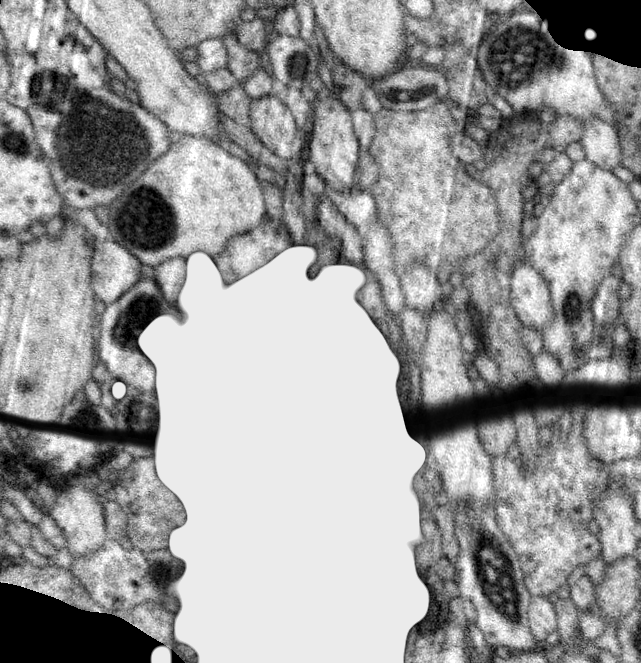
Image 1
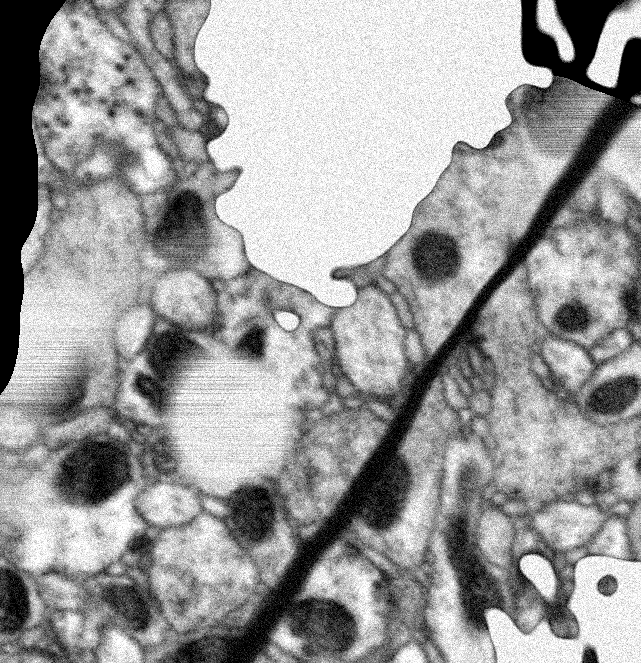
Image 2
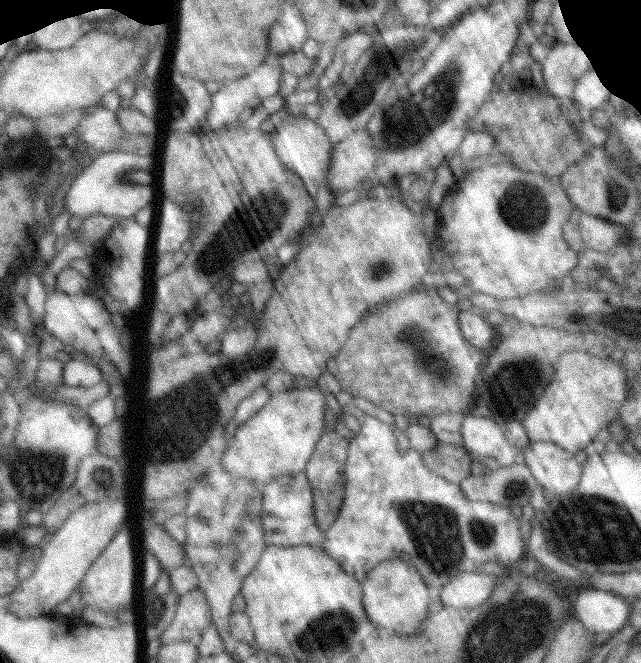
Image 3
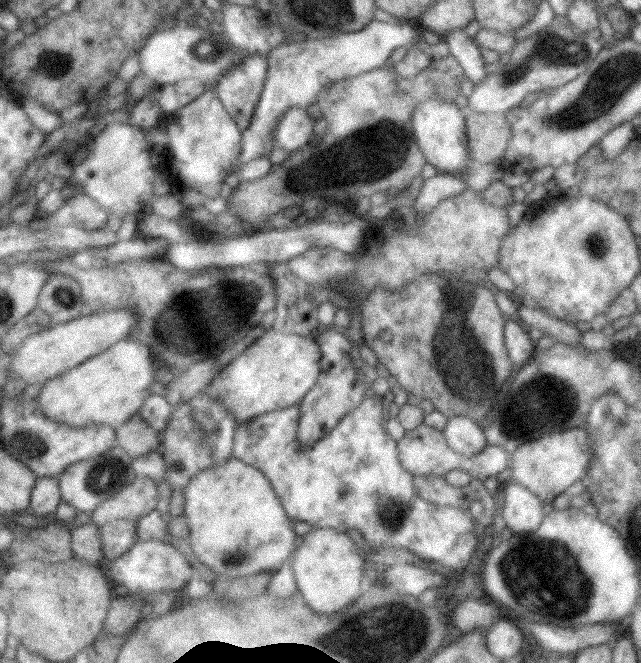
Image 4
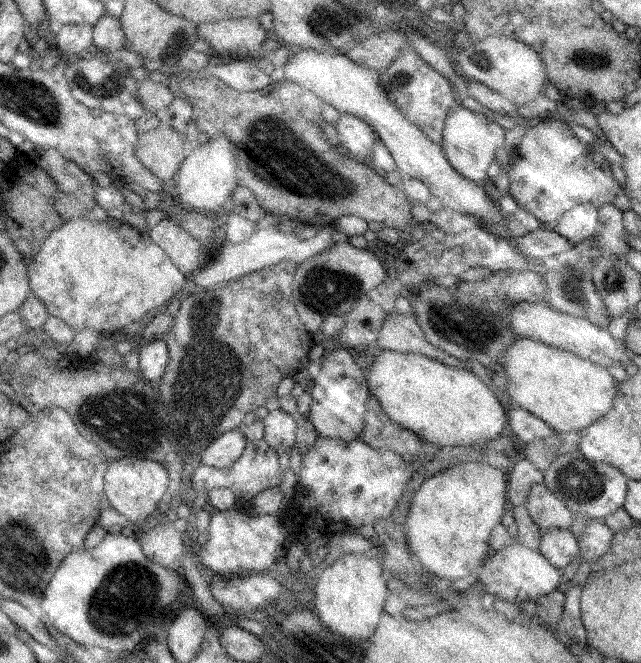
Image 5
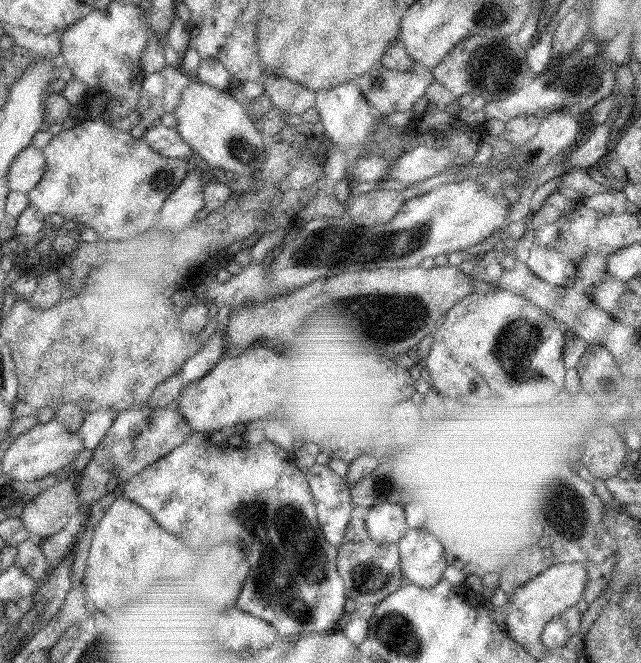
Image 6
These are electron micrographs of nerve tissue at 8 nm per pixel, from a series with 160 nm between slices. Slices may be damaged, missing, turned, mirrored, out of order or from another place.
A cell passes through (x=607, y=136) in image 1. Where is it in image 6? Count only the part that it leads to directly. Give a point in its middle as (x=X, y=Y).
(x=28, y=168)

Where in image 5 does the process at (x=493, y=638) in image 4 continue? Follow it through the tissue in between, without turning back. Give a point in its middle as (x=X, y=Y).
(x=185, y=636)

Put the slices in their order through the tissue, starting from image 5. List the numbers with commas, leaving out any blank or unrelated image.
5, 4, 3, 2, 6, 1

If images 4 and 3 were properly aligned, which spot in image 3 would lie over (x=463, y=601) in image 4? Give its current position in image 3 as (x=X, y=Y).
(x=541, y=580)

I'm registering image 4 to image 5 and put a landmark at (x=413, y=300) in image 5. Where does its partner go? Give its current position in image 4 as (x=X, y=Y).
(x=261, y=288)

